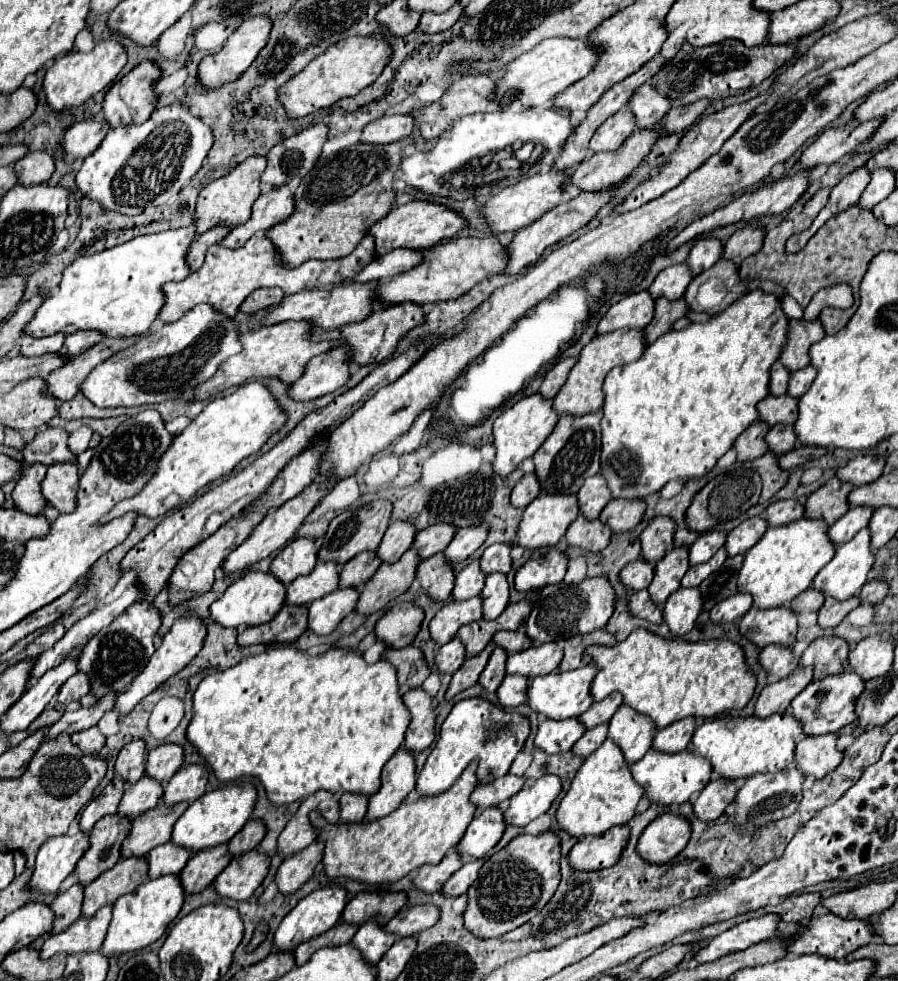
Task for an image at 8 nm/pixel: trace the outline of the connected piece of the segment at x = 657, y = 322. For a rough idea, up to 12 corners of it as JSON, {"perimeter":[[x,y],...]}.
{"perimeter":[[655,300],[655,316],[643,328],[645,346],[687,314],[687,302]]}

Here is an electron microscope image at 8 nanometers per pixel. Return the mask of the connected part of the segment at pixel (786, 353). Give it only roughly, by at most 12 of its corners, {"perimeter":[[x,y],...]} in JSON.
{"perimeter":[[789,320],[779,362],[809,364],[809,348],[825,336],[819,320]]}

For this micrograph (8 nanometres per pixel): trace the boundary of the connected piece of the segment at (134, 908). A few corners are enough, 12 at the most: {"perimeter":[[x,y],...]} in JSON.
{"perimeter":[[179,876],[147,880],[113,904],[99,952],[151,946],[183,906]]}

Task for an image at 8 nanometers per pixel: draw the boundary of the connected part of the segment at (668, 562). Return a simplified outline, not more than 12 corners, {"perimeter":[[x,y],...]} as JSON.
{"perimeter":[[673,548],[655,564],[649,596],[657,606],[681,586],[687,548]]}

